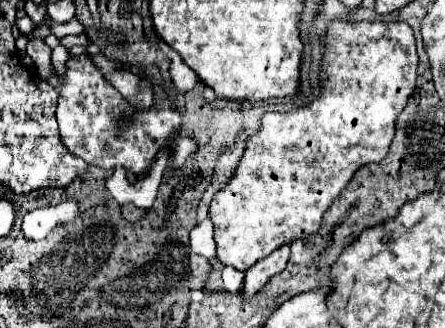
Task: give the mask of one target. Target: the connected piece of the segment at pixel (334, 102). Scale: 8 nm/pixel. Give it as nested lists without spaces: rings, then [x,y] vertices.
[[[331,22],[331,28],[325,34],[321,96],[309,106],[293,108],[285,114],[265,114],[261,118],[261,130],[247,140],[247,148],[235,176],[211,200],[209,216],[215,228],[217,258],[221,264],[247,270],[279,246],[307,238],[319,230],[323,214],[349,184],[353,174],[363,164],[385,158],[393,140],[395,118],[403,112],[415,90],[417,64],[419,56],[413,30],[403,22]]]

